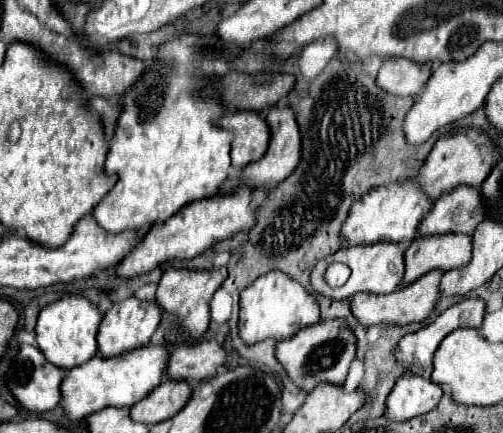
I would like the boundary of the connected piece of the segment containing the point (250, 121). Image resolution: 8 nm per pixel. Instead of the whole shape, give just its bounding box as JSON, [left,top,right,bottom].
[217,110,269,170]

